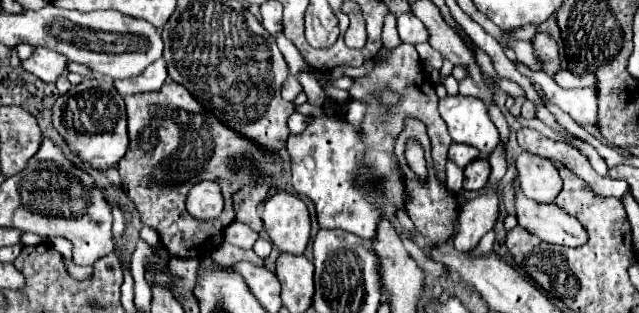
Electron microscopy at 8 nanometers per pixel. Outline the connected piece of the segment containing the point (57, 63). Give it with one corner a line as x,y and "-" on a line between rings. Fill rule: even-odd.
36,47
34,53
26,61
22,61
22,69
36,75
44,83
54,83
58,75
66,69
66,63
68,59
64,55
44,47

